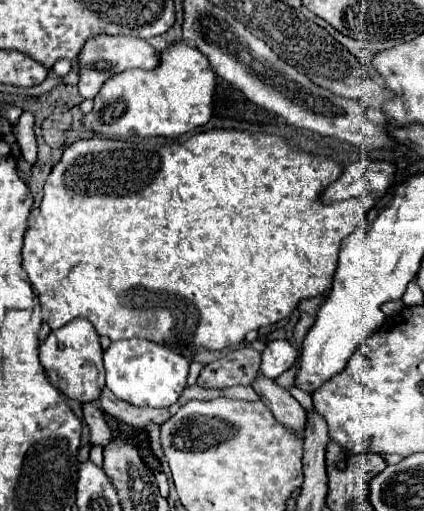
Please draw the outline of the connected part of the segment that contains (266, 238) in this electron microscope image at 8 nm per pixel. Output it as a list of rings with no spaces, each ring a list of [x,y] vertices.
[[[211,129],[211,131],[201,131],[201,133],[195,133],[193,137],[189,137],[187,141],[175,141],[175,143],[163,143],[163,145],[155,145],[155,143],[143,143],[143,141],[121,141],[121,139],[101,139],[101,137],[93,137],[93,139],[81,139],[81,141],[75,141],[71,147],[65,149],[61,161],[53,167],[51,175],[47,177],[47,183],[45,183],[45,195],[43,195],[43,201],[41,201],[41,207],[39,207],[39,213],[35,215],[33,223],[31,223],[31,231],[27,229],[25,233],[25,245],[23,245],[23,269],[25,273],[29,275],[29,281],[33,283],[37,295],[39,295],[39,301],[41,301],[41,309],[43,309],[43,321],[49,323],[51,329],[59,329],[63,327],[65,323],[69,323],[71,319],[75,317],[85,317],[93,323],[95,331],[99,335],[107,335],[111,341],[121,341],[121,339],[133,339],[133,337],[139,337],[139,339],[147,339],[147,341],[155,341],[155,343],[161,343],[161,345],[167,345],[167,347],[177,347],[177,351],[181,351],[183,347],[189,347],[193,345],[195,349],[201,349],[201,347],[207,347],[207,349],[225,349],[225,347],[233,347],[237,345],[239,341],[245,339],[245,335],[251,331],[251,329],[259,329],[259,327],[265,327],[265,325],[273,325],[281,319],[285,319],[301,299],[307,299],[307,297],[319,297],[319,295],[327,295],[329,293],[329,287],[331,287],[331,281],[333,281],[333,273],[335,273],[335,267],[337,267],[337,255],[339,255],[339,247],[341,247],[341,241],[351,235],[355,231],[355,221],[363,221],[365,215],[371,211],[371,207],[375,205],[377,197],[373,193],[367,193],[363,197],[355,197],[355,199],[347,199],[347,201],[339,201],[339,203],[329,203],[325,205],[321,201],[321,191],[335,179],[339,179],[343,173],[343,165],[331,157],[325,157],[325,155],[313,155],[313,153],[305,153],[293,145],[289,145],[289,141],[285,137],[279,137],[279,135],[273,135],[273,133],[255,133],[255,131],[241,131],[241,129]]]

